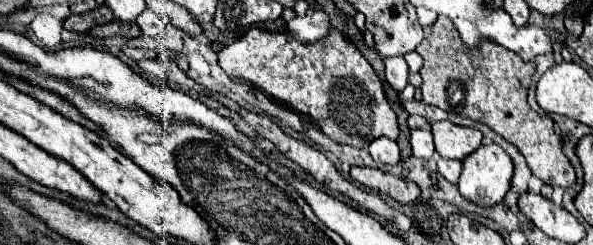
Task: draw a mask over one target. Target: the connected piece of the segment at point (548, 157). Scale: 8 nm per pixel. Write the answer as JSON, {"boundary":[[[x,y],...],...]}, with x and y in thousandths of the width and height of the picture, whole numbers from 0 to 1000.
{"boundary":[[[739,69],[732,102],[715,110],[715,167],[702,208],[715,241],[708,282],[715,322],[708,355],[715,420],[823,510],[857,584],[874,600],[897,714],[914,747],[931,763],[941,755],[948,771],[971,747],[968,690],[948,624],[944,551],[934,535],[934,494],[927,478],[907,469],[887,420],[890,355],[901,306],[897,249],[884,257],[870,216],[847,200],[826,159],[813,159],[806,192],[789,192],[776,159],[766,94],[752,69]]]}

